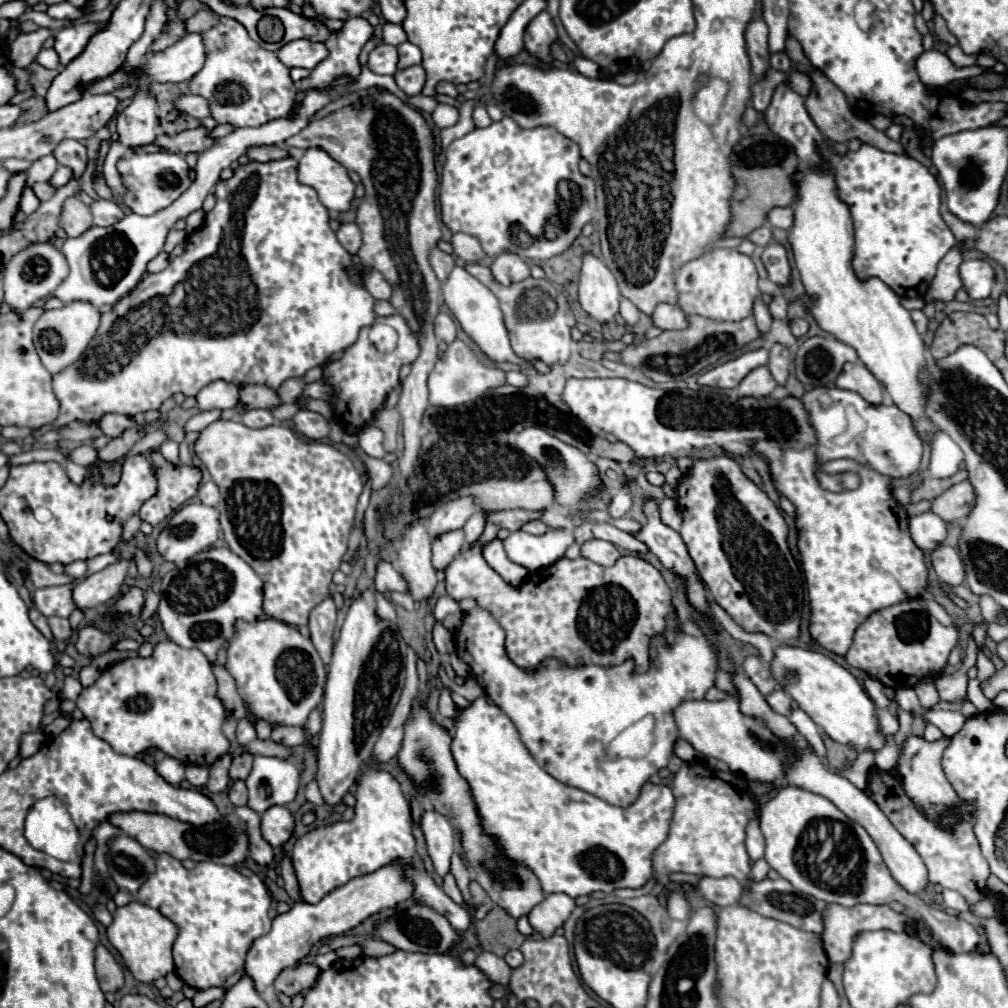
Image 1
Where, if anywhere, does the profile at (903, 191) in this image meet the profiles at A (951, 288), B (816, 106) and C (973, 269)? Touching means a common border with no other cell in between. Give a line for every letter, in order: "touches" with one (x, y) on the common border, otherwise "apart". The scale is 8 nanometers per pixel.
A: touches (938, 264)
B: touches (881, 149)
C: apart

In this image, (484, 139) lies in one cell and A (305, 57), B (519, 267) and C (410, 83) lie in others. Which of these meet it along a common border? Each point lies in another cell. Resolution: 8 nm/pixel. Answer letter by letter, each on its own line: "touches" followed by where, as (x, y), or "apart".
A: apart
B: touches (511, 252)
C: apart

